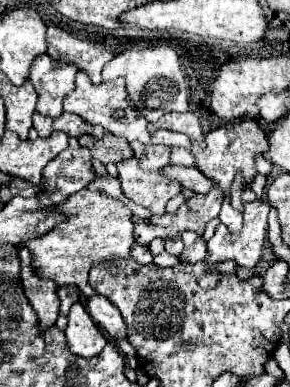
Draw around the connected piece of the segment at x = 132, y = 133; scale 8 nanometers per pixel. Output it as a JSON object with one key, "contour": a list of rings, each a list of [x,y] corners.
{"contour":[[[79,71],[75,75],[73,93],[69,93],[63,99],[63,111],[79,115],[91,125],[101,125],[107,133],[117,135],[117,137],[125,137],[127,141],[141,141],[143,145],[155,143],[153,135],[147,131],[147,119],[143,119],[141,113],[135,111],[133,103],[129,101],[129,95],[125,93],[125,81],[121,81],[121,77],[113,79],[113,81],[107,81],[107,83],[101,83],[101,85],[93,85],[89,81],[87,73]]]}

